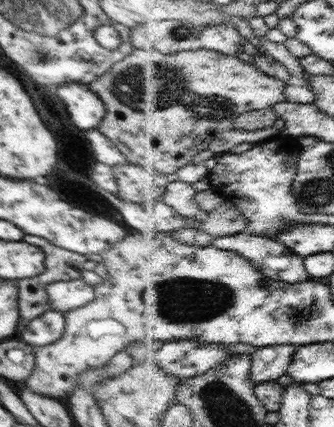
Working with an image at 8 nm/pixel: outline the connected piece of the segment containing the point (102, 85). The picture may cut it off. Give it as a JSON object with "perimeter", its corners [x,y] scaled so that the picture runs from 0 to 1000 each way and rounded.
{"perimeter":[[[440,84],[419,89],[389,122],[389,129],[380,129],[353,148],[344,148],[323,171],[311,171],[311,176],[302,176],[293,185],[260,197],[263,208],[287,215],[287,222],[296,222],[296,230],[311,239],[317,253],[314,272],[287,302],[293,302],[305,316],[317,316],[317,321],[323,321],[323,326],[329,326],[356,351],[362,351],[377,365],[380,382],[431,391],[443,398],[467,396],[479,403],[497,405],[512,417],[533,415],[533,405],[545,393],[575,384],[587,358],[605,358],[611,349],[623,349],[629,333],[653,321],[653,311],[698,302],[707,281],[731,269],[731,265],[751,262],[757,255],[784,260],[799,251],[823,248],[826,241],[856,237],[856,206],[862,201],[865,199],[859,199],[856,190],[847,185],[832,185],[826,178],[802,176],[799,169],[784,166],[766,148],[743,148],[731,143],[731,138],[719,138],[716,131],[683,129],[665,119],[623,115],[620,110],[602,110],[596,117],[533,119],[521,126],[500,124],[458,103]]]}

